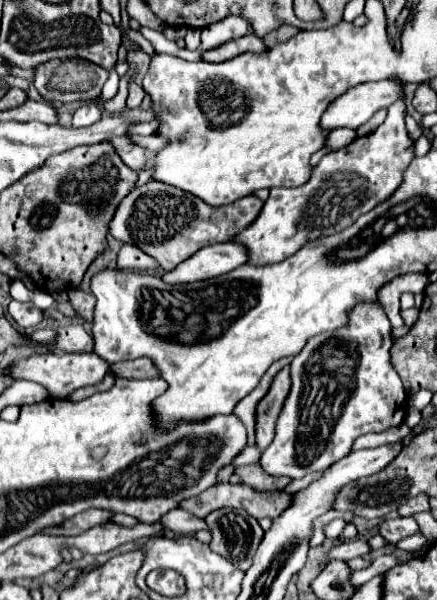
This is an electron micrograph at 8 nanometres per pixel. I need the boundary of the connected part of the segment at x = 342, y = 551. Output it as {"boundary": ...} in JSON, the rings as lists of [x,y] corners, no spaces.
{"boundary":[[[343,540],[335,542],[333,548],[327,552],[327,562],[331,560],[351,560],[357,556],[367,556],[371,550],[365,540]]]}

